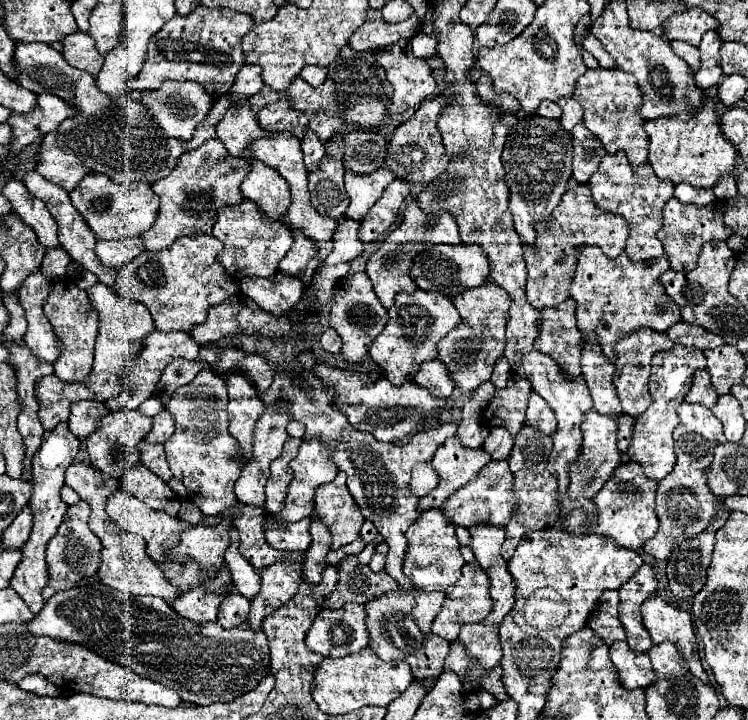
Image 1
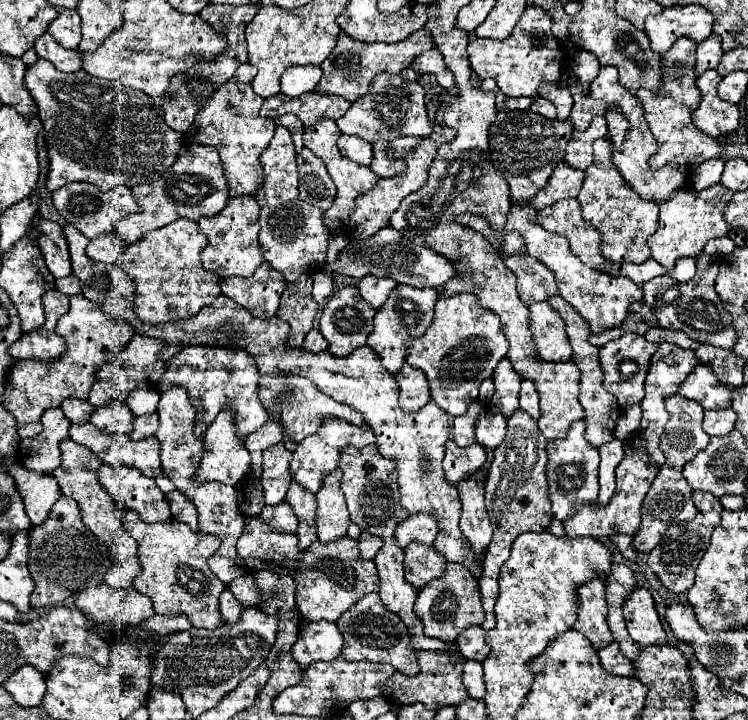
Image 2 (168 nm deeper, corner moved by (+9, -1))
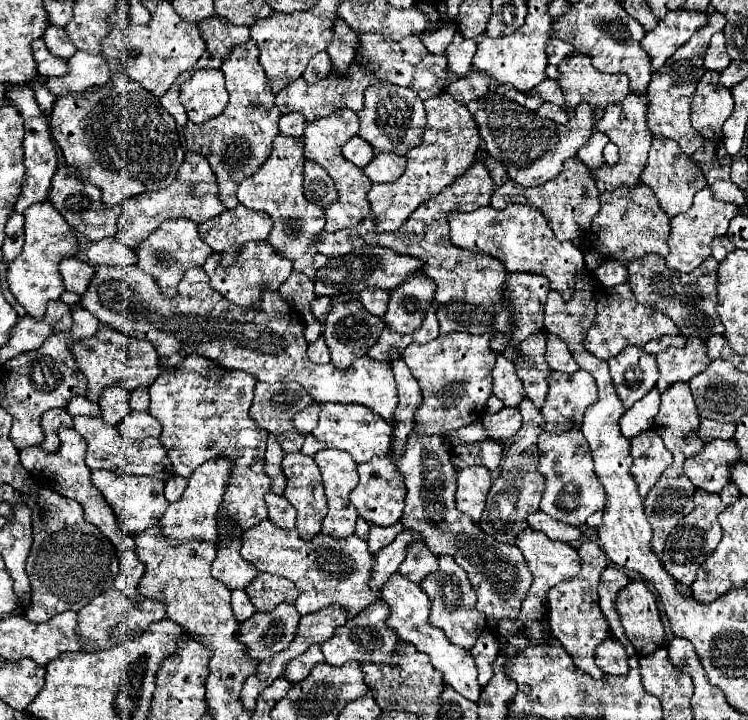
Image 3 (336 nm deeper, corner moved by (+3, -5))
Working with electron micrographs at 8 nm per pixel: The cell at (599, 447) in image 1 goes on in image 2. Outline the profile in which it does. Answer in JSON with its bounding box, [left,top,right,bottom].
[547,421,599,521]

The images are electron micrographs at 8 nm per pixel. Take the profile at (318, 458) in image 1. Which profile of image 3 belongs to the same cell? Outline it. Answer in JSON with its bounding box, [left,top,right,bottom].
[313,403,393,463]

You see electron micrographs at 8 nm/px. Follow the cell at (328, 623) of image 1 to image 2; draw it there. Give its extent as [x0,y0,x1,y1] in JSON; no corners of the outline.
[291,621,343,667]

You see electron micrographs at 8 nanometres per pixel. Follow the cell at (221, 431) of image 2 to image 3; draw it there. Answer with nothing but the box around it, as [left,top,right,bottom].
[159,459,231,547]

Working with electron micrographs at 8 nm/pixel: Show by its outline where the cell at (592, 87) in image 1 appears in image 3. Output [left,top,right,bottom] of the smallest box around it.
[641,139,707,217]

